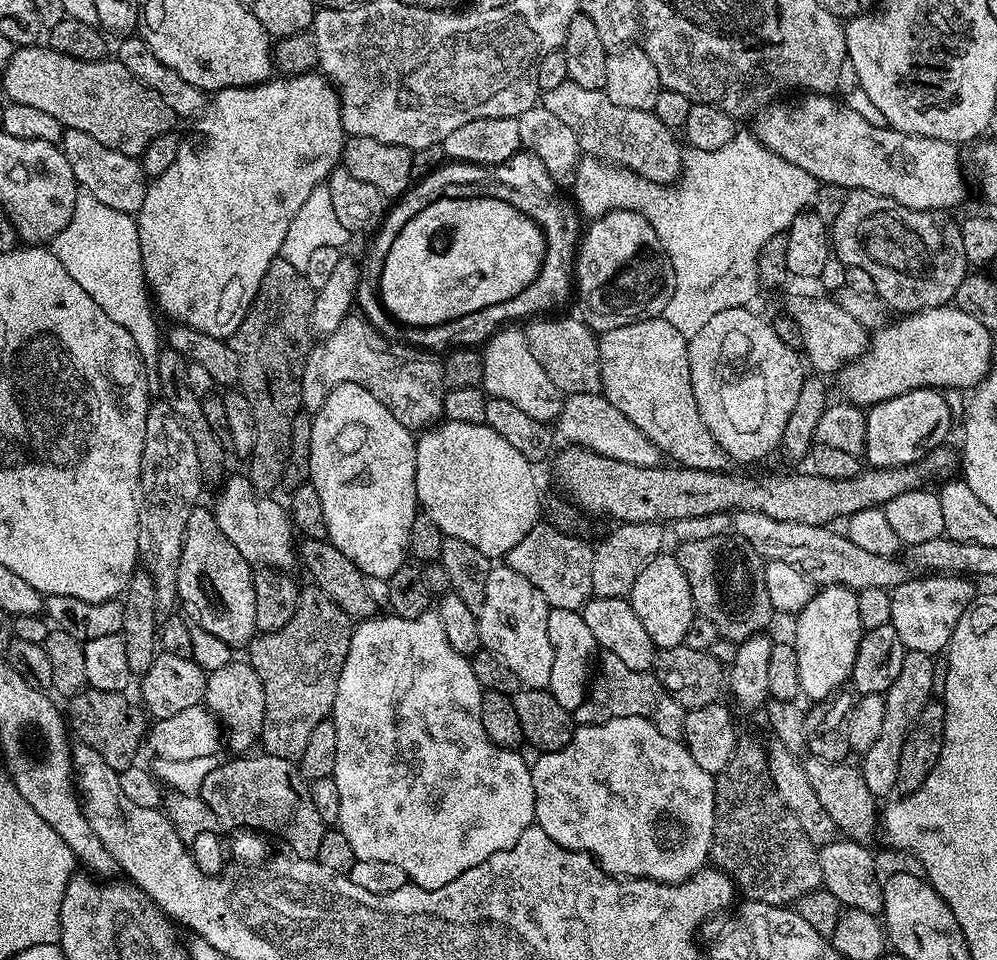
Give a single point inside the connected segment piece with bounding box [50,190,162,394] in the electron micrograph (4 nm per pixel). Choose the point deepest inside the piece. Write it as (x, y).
(100, 248)

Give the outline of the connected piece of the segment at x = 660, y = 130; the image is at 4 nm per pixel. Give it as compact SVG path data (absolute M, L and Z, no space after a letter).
M570 79L562 82L562 86L554 86L554 90L543 92L542 107L557 118L562 118L562 122L574 130L581 153L602 160L605 164L626 168L655 184L669 185L679 180L682 167L681 141L673 129L658 122L652 111L614 106L614 102L610 102L602 90L585 90Z

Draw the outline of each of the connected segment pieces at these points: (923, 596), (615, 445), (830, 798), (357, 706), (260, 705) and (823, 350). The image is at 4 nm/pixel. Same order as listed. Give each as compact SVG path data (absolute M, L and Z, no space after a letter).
M920 574L891 589L891 623L898 630L898 638L902 638L904 649L925 652L929 658L935 657L935 652L943 653L954 634L954 626L958 626L958 618L966 614L966 606L978 595L972 584L975 583L967 576Z
M600 392L571 393L560 405L559 424L559 439L561 436L564 442L569 445L577 448L588 448L594 454L602 454L606 458L614 458L618 462L630 462L630 466L642 466L643 468L661 467L662 453L658 450L658 446L654 446L650 442L650 438L646 438L646 434L642 434L642 430L638 430L638 426L634 426L634 422L630 422L630 418L626 418L626 414L622 414L622 410L617 410Z
M809 755L803 761L806 778L810 778L810 786L814 794L818 794L818 802L826 814L836 824L837 829L847 839L856 840L859 844L867 845L868 839L878 832L878 798L872 793L872 788L866 786L866 778L859 767L849 762L833 762L822 760L819 756Z
M429 610L426 614L409 620L391 614L380 614L371 620L359 621L353 627L350 650L338 678L338 694L334 698L330 719L337 730L337 760L334 762L332 776L338 782L338 799L342 802L338 810L338 830L346 834L346 842L350 842L350 850L354 850L358 860L394 862L394 866L406 870L411 883L426 890L438 890L438 886L454 882L458 874L466 874L470 866L486 862L490 854L514 846L514 842L522 838L522 830L533 827L536 803L532 770L526 766L526 762L522 762L519 751L490 742L486 730L482 730L483 697L484 692L478 678L474 678L471 659L458 654L458 650L454 650L454 646L446 642L446 630L442 630L442 622L435 611Z
M233 658L222 670L208 673L203 703L227 729L226 748L232 751L229 753L248 754L257 747L266 714L266 694L262 694L262 678L258 678L251 664Z
M792 296L788 300L786 315L794 318L802 330L804 339L803 355L817 373L839 373L850 360L862 355L868 349L869 329L860 325L860 320L852 312L847 312L840 304L827 300L824 296Z

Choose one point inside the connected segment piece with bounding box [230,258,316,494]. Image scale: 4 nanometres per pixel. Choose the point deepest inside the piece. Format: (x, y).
(272, 344)

